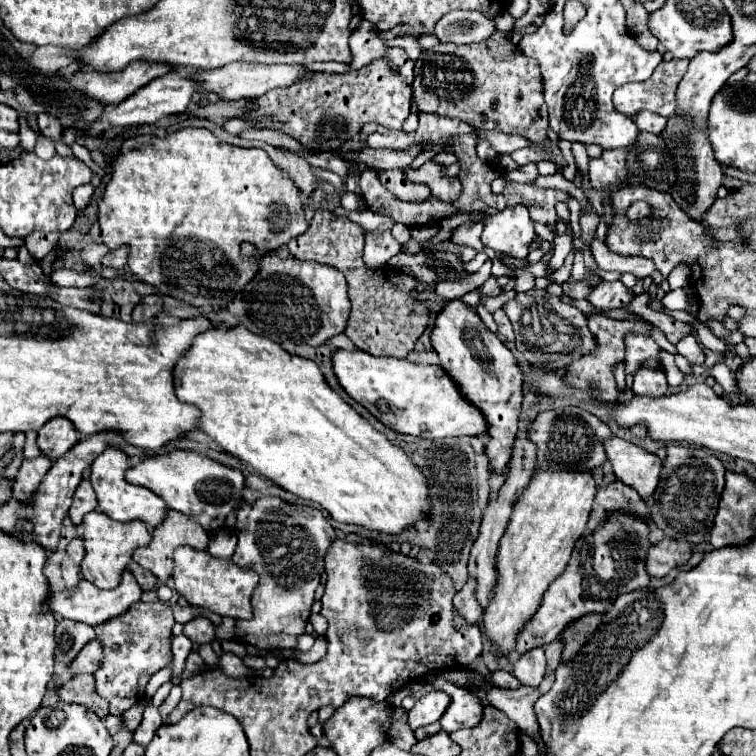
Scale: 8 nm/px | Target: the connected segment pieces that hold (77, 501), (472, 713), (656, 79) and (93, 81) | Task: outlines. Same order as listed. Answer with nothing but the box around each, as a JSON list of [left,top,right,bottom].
[[70,479,98,525],[432,679,482,733],[614,59,690,117],[70,63,172,105]]

